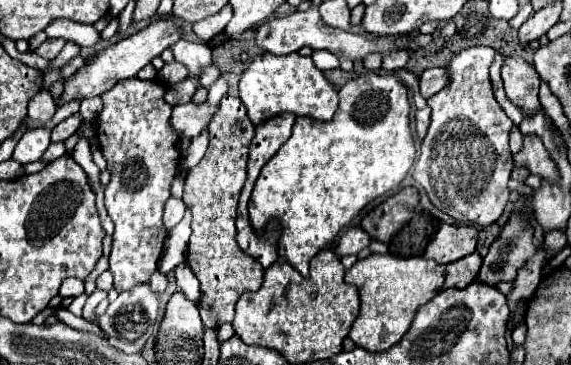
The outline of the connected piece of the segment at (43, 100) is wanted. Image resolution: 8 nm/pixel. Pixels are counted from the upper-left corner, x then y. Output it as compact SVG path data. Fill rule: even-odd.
M41 90L41 92L31 100L31 104L29 104L27 110L29 110L29 118L31 118L33 122L37 122L37 124L47 124L47 122L51 122L51 118L55 116L57 106L55 106L49 90Z

